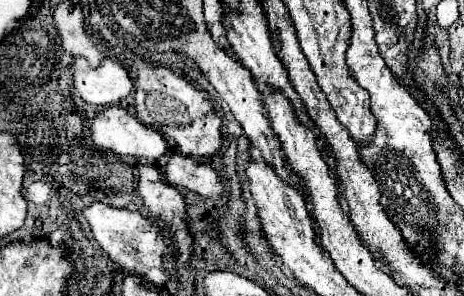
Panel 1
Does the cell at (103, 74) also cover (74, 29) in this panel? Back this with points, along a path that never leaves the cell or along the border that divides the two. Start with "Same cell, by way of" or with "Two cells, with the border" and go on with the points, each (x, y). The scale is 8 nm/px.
Two cells, with the border (76, 57), (86, 58), (86, 61), (93, 68), (101, 64), (102, 61), (106, 58)

